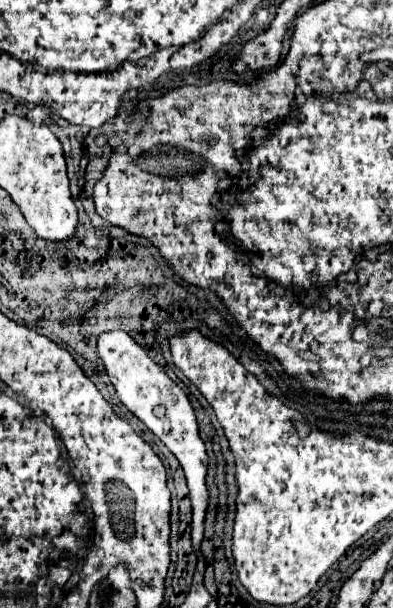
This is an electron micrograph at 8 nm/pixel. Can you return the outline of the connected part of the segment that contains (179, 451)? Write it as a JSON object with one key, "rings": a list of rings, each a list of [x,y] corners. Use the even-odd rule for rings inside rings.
{"rings":[[[105,331],[97,339],[97,351],[99,357],[107,369],[107,375],[117,391],[119,401],[137,415],[163,443],[165,447],[177,457],[177,461],[183,467],[191,507],[193,507],[193,523],[191,523],[191,537],[193,537],[193,549],[199,553],[199,545],[203,539],[203,519],[207,511],[207,485],[205,485],[205,473],[207,473],[207,451],[199,437],[197,419],[193,413],[193,407],[187,399],[187,395],[165,375],[165,371],[145,353],[141,345],[135,343],[135,339],[127,331]]]}

